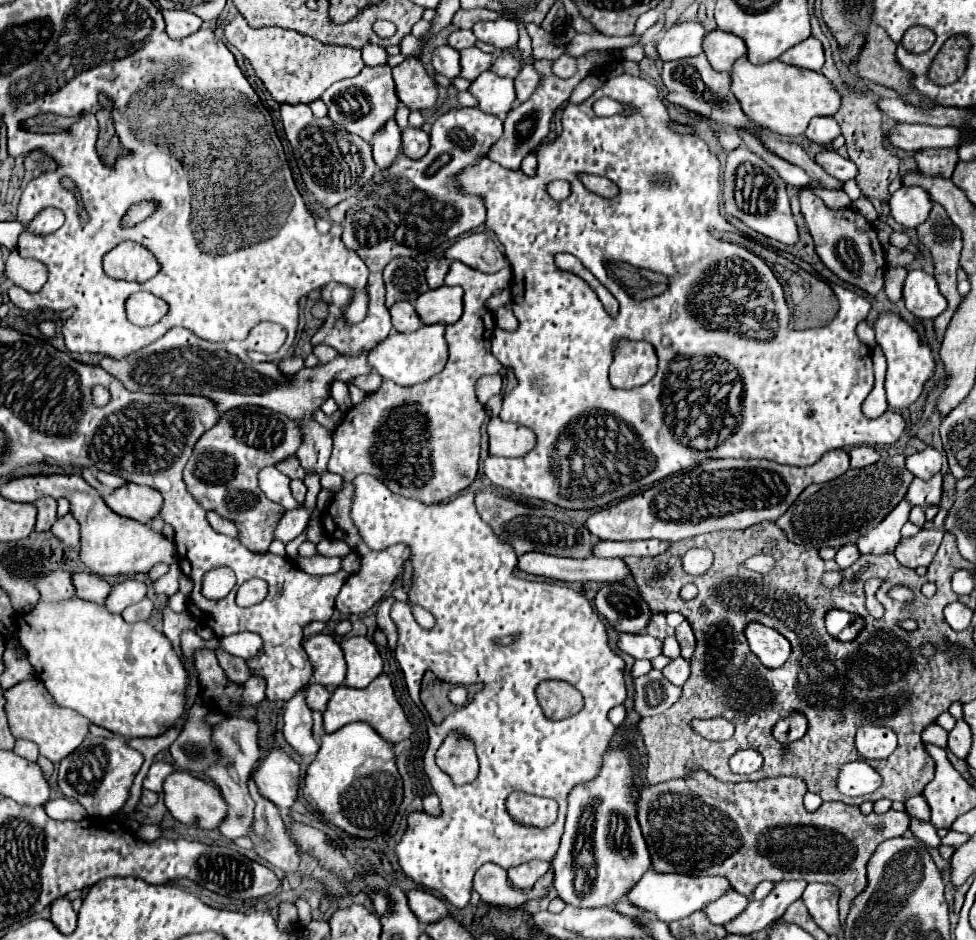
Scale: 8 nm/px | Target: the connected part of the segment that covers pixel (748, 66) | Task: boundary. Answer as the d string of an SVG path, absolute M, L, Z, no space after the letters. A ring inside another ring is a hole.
M746 56L736 60L732 68L732 92L750 120L780 136L800 136L814 116L834 116L840 108L840 92L824 74L788 66L780 60L760 66L754 66Z

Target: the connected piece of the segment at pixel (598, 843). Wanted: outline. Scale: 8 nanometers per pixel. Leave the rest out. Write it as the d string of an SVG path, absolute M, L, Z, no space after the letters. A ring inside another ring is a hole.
M616 748L612 752L604 754L600 776L588 784L576 786L568 796L568 816L566 816L566 828L560 842L560 848L556 856L552 858L552 872L554 872L554 888L558 890L558 896L572 906L578 908L600 908L610 906L624 898L624 892L640 880L640 876L650 868L648 860L648 848L644 844L638 820L636 820L636 796L638 790L634 788L634 762L632 756Z

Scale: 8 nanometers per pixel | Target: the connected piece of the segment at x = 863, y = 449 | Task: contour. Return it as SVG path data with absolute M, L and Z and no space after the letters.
M856 446L852 448L850 458L852 458L852 468L864 468L878 460L878 452L872 446Z

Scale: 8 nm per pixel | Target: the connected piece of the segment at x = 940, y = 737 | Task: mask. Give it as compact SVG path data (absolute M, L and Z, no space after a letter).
M930 724L922 732L922 740L924 742L932 742L932 744L936 744L940 748L946 748L946 738L948 738L948 732L944 728L940 728L938 724Z

